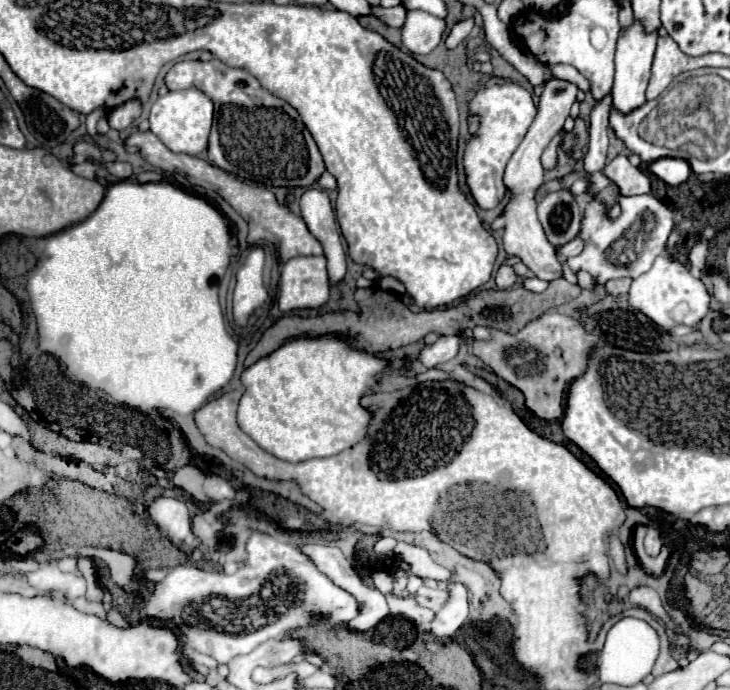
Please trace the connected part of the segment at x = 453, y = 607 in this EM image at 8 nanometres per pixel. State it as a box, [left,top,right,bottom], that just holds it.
[431,584,467,642]

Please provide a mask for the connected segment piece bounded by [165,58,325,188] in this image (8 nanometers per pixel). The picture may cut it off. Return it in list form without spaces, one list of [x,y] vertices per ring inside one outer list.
[[[211,58],[207,62],[201,60],[179,60],[171,66],[171,70],[165,74],[165,86],[169,90],[183,90],[183,88],[191,88],[197,86],[201,88],[215,104],[215,120],[213,120],[213,128],[211,128],[211,136],[209,136],[209,162],[225,172],[231,172],[239,178],[245,180],[255,180],[263,186],[311,186],[321,172],[325,170],[321,152],[311,136],[311,132],[307,130],[307,126],[303,124],[299,112],[285,100],[277,98],[275,94],[271,94],[269,90],[265,90],[259,80],[249,74],[243,68],[231,68],[227,64],[223,64],[219,58]]]

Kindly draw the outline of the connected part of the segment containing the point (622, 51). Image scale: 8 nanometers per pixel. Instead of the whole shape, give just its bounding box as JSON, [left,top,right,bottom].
[613,20,657,112]

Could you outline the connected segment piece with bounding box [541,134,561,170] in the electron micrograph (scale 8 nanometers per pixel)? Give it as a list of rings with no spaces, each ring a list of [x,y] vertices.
[[[557,134],[557,136],[551,140],[551,144],[545,148],[545,152],[543,152],[543,156],[541,156],[541,164],[543,164],[545,170],[551,170],[551,168],[555,166],[559,144],[561,144],[561,134]]]

